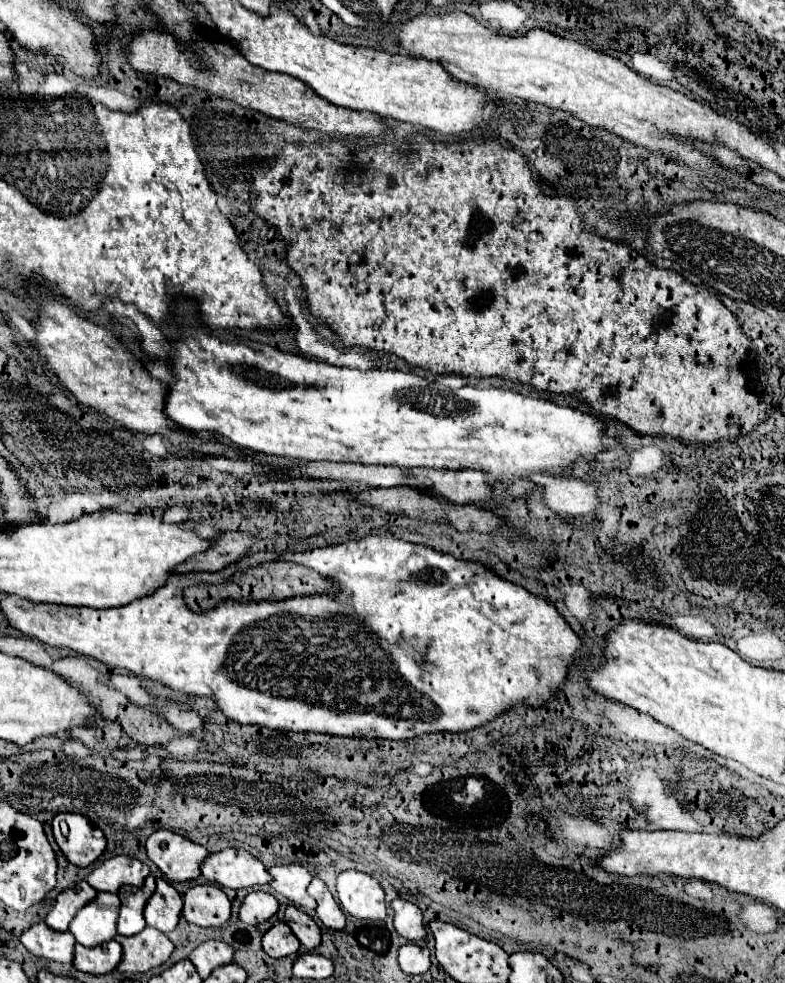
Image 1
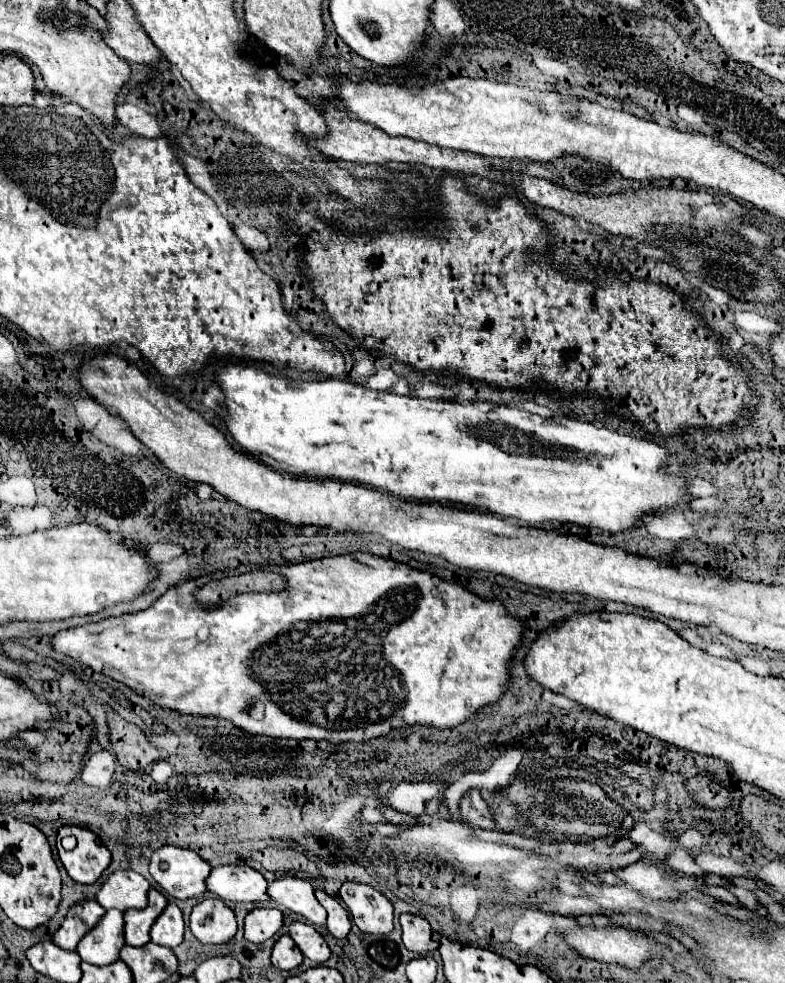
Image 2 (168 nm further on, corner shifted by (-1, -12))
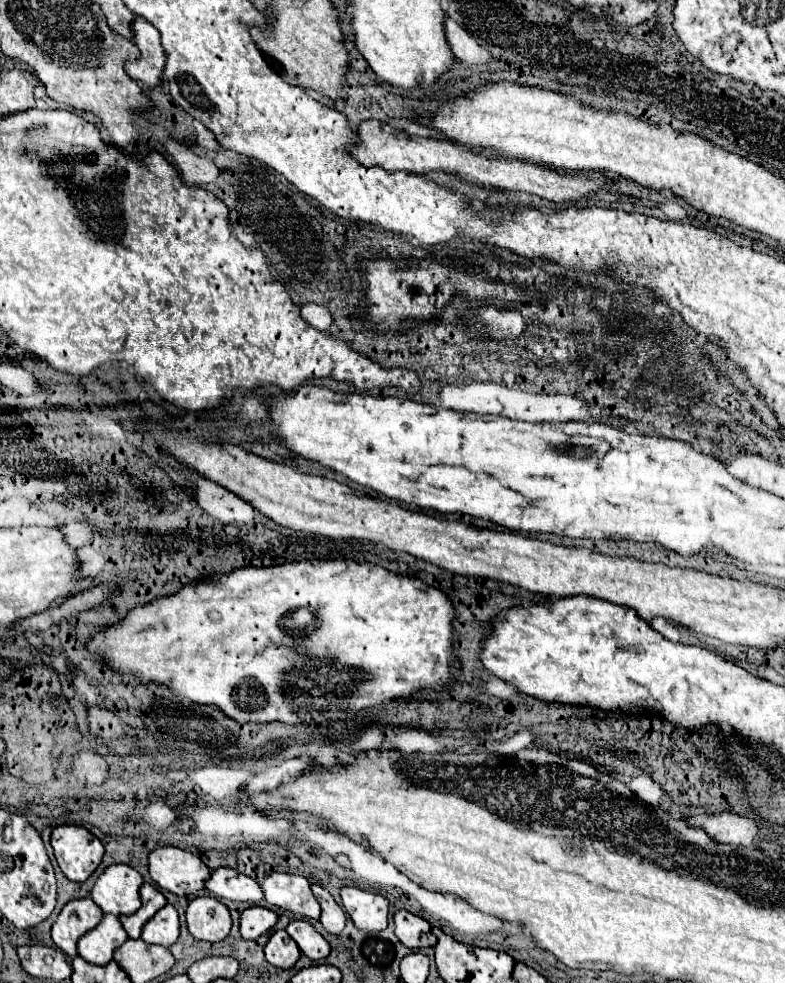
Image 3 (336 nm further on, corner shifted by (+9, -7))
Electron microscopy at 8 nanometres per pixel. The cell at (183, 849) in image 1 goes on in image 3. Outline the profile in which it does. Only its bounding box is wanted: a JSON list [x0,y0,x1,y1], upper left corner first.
[148,846,210,896]

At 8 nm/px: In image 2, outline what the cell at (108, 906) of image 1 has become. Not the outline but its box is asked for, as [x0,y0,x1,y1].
[76,909,124,965]

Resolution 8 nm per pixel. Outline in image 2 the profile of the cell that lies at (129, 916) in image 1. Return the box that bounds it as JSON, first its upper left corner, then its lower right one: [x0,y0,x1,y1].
[124,889,168,947]

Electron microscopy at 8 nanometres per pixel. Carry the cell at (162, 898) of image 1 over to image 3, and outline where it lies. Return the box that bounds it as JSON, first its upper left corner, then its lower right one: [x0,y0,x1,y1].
[142,904,180,946]

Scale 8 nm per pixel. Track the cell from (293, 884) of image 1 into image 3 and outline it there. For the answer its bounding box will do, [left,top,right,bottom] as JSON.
[262,872,320,920]

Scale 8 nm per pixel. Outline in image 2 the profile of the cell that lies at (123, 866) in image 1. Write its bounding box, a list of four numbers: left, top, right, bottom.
[96,871,150,909]

